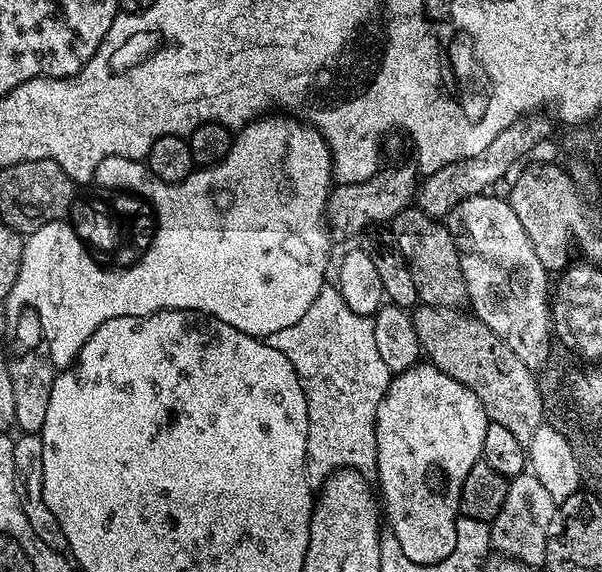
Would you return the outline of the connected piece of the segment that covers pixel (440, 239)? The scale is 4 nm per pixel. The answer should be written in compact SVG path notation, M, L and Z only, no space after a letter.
M410 207L397 216L391 228L393 237L397 240L396 252L405 254L411 279L415 279L418 302L446 311L460 310L461 304L464 306L468 302L469 288L463 279L463 267L459 263L461 252L449 233L448 224L442 223L438 218L429 217L418 207Z

